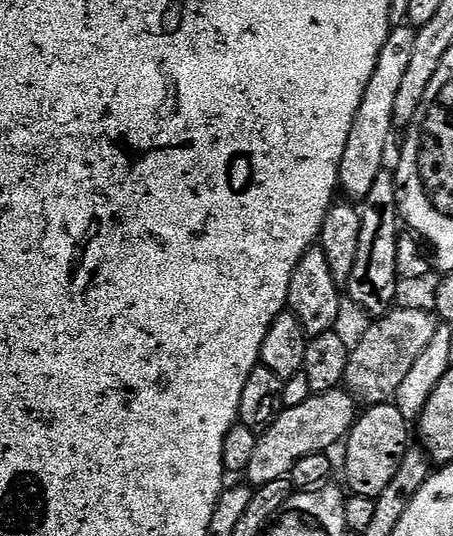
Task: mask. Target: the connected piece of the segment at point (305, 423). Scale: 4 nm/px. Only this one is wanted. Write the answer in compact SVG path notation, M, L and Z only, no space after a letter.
M338 386L326 392L314 392L299 406L282 407L281 412L257 437L255 455L247 473L248 483L260 486L288 477L301 460L317 453L328 453L348 437L358 418L358 401L352 392Z

